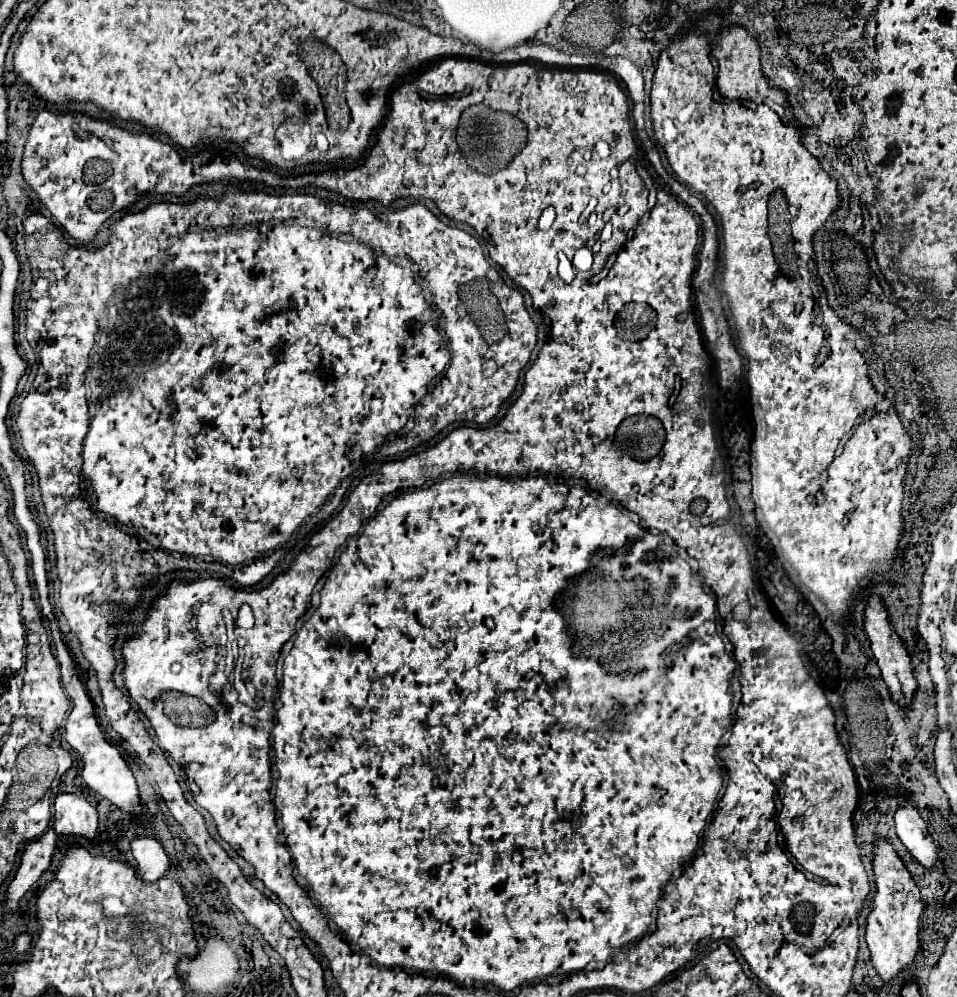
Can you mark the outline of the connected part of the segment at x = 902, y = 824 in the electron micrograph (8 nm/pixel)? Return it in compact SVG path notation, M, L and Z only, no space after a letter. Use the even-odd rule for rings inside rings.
M907 801L895 811L895 829L901 843L907 851L927 869L931 869L937 861L937 847L927 833L925 821L919 815L915 803Z

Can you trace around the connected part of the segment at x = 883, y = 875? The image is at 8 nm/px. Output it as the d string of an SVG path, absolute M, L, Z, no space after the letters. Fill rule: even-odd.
M883 837L873 843L873 873L877 889L871 913L867 915L867 945L877 973L883 981L891 981L915 959L919 947L919 917L923 903L919 897L919 887L911 879L911 873L903 865L897 851Z

